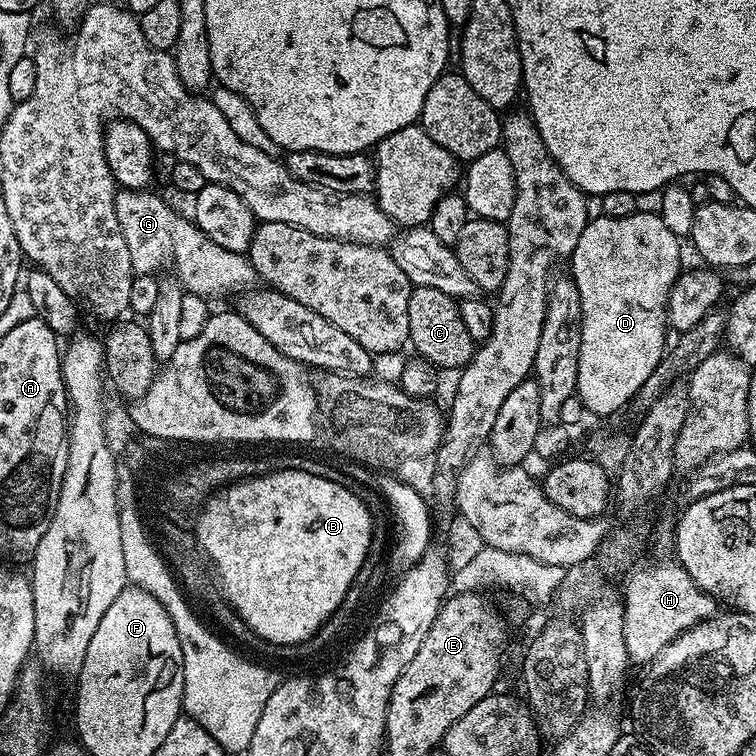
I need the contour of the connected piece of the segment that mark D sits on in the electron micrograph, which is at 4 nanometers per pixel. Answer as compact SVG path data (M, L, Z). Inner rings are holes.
M638 212L632 215L616 218L603 214L595 215L589 219L588 224L582 230L582 238L578 238L578 246L574 246L574 254L570 258L570 275L578 286L578 298L582 302L582 346L578 354L578 382L576 383L576 396L583 404L585 413L598 416L608 416L626 407L633 401L639 388L646 382L646 378L654 372L667 349L666 334L668 335L667 311L670 290L682 271L682 244L681 239L674 234L666 222L662 221L659 213Z

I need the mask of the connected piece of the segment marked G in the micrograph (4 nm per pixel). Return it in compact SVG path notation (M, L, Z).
M119 189L115 196L115 217L126 240L133 271L139 274L153 275L158 270L172 264L173 273L189 295L214 300L220 296L245 293L257 283L258 277L252 263L241 252L232 252L218 246L188 217L178 214L162 197L149 189Z

